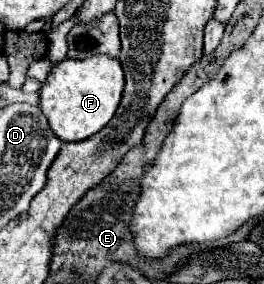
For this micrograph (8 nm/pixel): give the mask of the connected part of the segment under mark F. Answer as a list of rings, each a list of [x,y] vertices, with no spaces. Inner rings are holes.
[[[94,55],[90,59],[70,59],[52,65],[48,79],[42,83],[40,109],[48,119],[50,129],[64,143],[84,141],[90,135],[98,133],[116,113],[124,89],[124,73],[118,59],[108,55]]]

